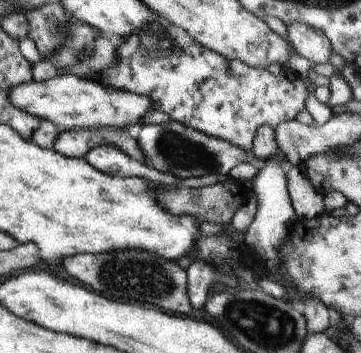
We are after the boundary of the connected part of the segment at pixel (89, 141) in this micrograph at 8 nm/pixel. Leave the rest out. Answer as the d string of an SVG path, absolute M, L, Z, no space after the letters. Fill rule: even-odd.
M94 127L93 129L60 130L54 143L54 152L66 158L83 158L95 146L106 145L116 147L130 158L144 163L145 156L135 138L126 128Z

